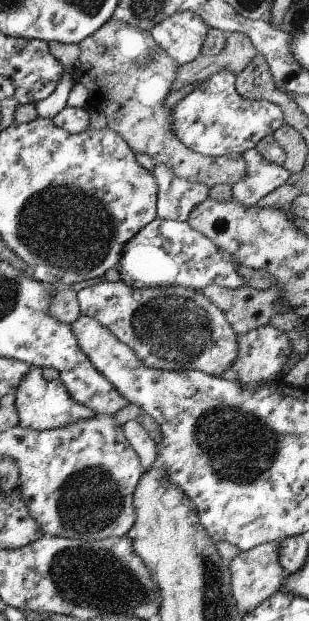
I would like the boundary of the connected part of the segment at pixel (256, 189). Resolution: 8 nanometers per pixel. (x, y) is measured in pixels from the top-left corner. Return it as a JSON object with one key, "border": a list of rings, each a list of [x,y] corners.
{"border":[[[246,150],[242,156],[246,164],[246,176],[234,184],[233,198],[246,208],[255,206],[291,176],[284,166],[264,160],[258,150]]]}

